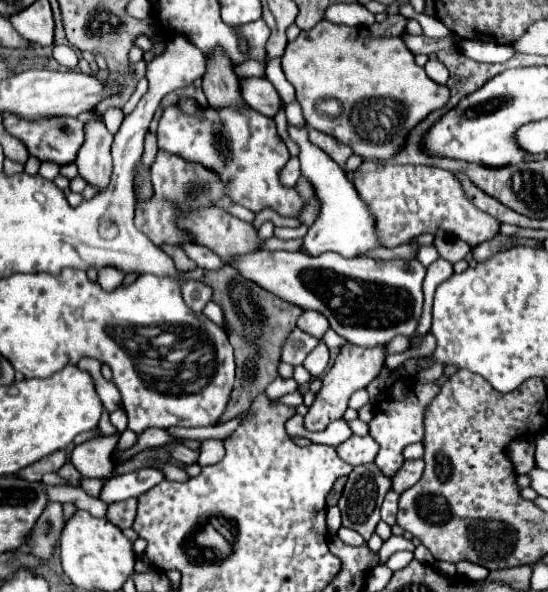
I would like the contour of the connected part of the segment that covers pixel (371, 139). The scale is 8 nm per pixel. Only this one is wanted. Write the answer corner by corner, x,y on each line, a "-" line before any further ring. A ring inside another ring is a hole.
321,20
315,24
315,28
303,30
293,42
287,44
281,66
285,78
297,92
297,102
301,104
307,126
335,136
339,142
347,144
355,154
367,160
389,160
399,154
409,132
433,110
439,110
449,102
449,88
433,82
425,70
415,64
415,56
407,52
407,46
399,38
373,38
363,26
341,26
-
323,98
339,100
343,112
335,118
319,112
315,106

